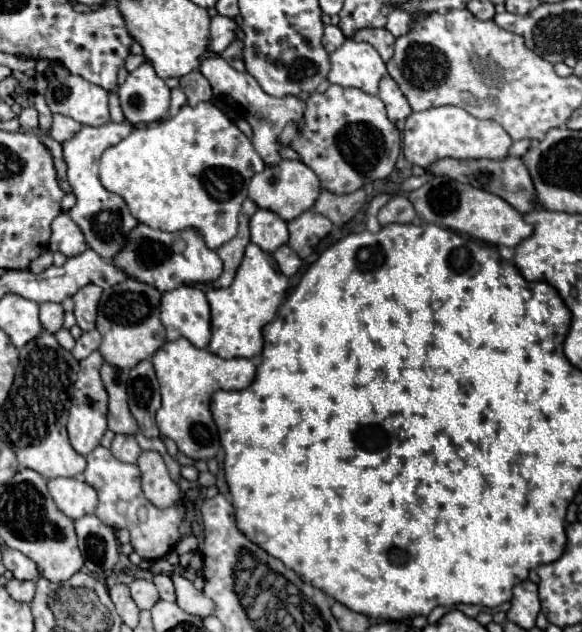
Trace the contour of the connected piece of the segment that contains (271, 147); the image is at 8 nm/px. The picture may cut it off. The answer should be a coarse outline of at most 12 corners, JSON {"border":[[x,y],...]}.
{"border":[[213,55],[201,63],[213,95],[253,129],[267,165],[279,133],[301,121],[305,101],[271,97],[249,75]]}

